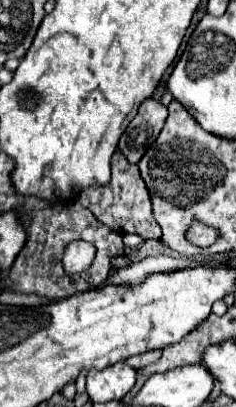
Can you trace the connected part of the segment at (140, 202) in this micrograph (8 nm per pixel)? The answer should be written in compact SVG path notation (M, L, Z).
M116 151L112 157L112 179L106 185L82 189L82 193L78 195L78 201L82 207L90 209L100 223L108 225L118 233L138 233L144 241L160 239L160 225L152 215L150 195L140 177L138 165L130 165L120 151Z

